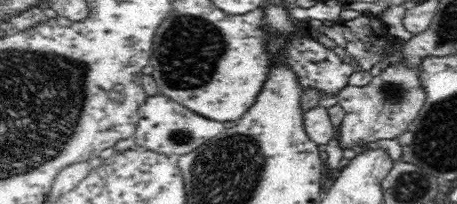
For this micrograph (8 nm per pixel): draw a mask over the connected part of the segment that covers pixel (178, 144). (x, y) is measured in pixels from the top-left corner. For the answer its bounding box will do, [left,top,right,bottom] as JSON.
[133,93,225,159]

